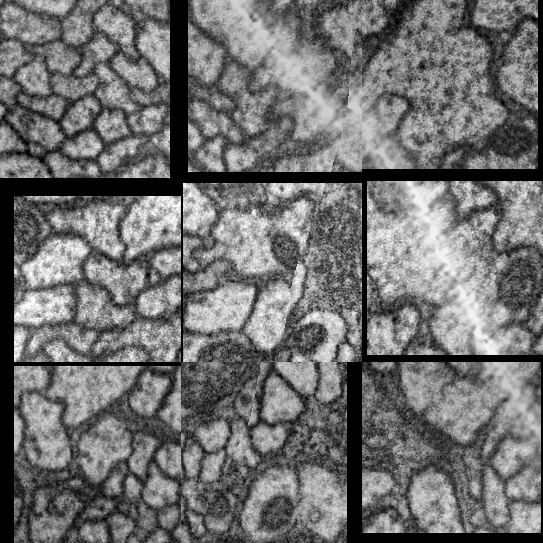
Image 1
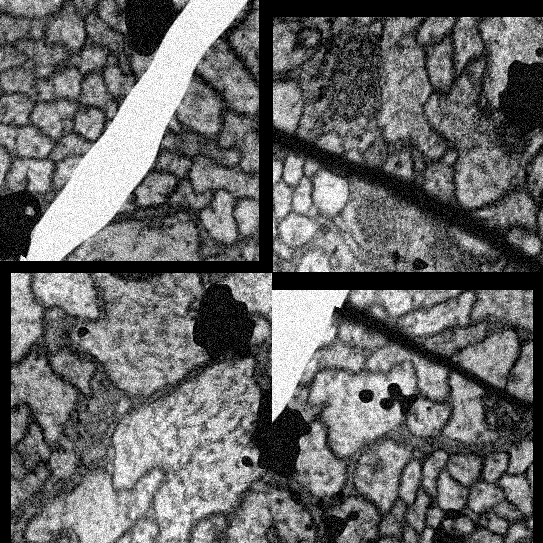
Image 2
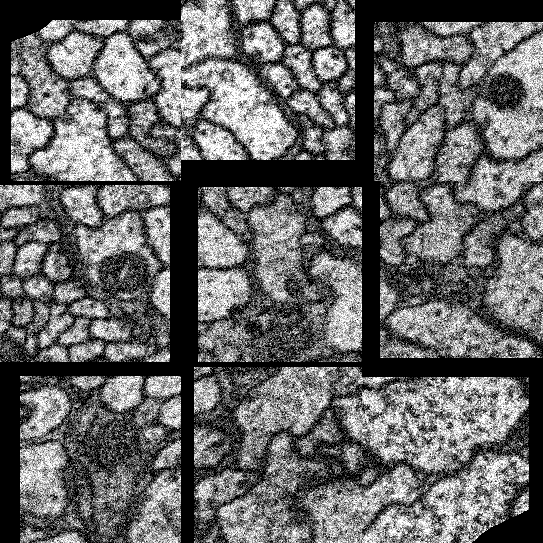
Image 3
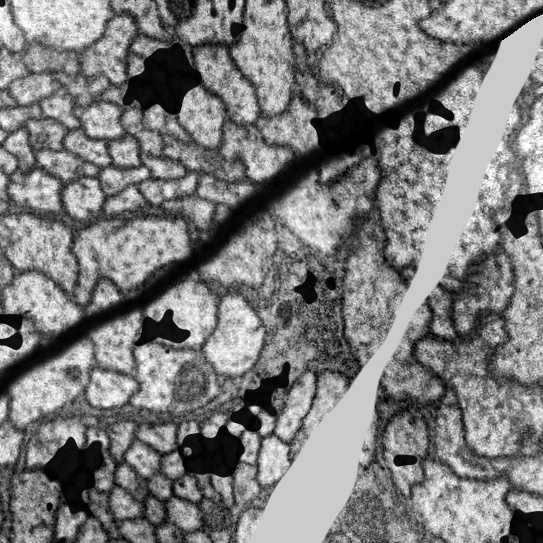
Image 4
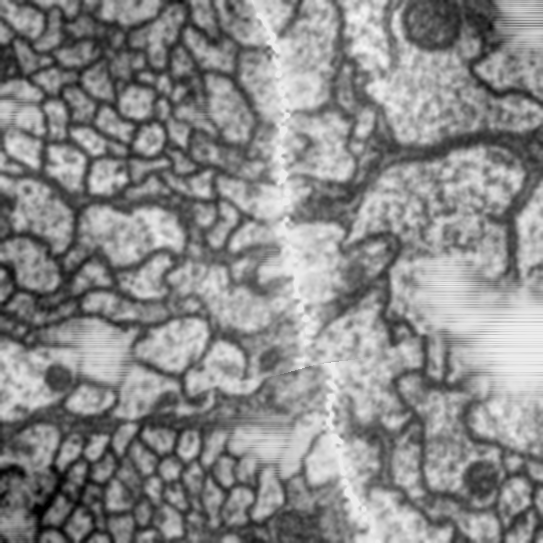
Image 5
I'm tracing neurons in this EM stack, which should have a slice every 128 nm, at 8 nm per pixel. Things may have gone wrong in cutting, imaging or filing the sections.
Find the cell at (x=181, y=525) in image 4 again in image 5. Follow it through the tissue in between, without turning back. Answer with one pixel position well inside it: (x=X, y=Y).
(x=169, y=522)

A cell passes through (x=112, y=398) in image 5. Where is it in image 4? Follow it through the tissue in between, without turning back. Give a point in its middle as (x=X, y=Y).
(x=109, y=390)

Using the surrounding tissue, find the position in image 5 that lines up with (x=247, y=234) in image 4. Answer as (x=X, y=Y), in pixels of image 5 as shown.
(x=269, y=285)

